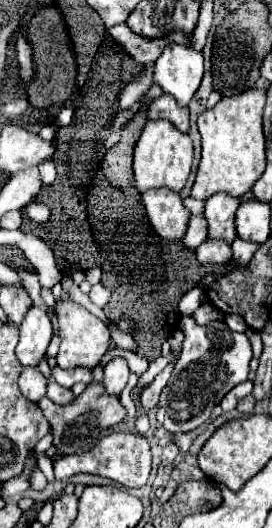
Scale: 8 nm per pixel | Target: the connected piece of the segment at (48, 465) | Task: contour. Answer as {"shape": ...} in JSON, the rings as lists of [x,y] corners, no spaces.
{"shape":[[[43,452],[38,457],[38,466],[45,474],[48,481],[54,480],[54,472],[53,472],[53,462],[50,458],[47,457],[46,453]]]}

